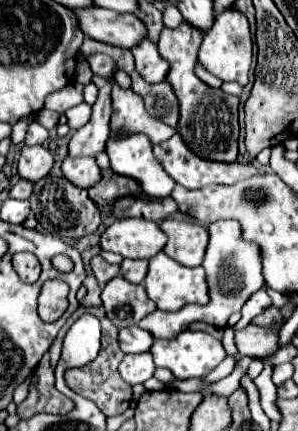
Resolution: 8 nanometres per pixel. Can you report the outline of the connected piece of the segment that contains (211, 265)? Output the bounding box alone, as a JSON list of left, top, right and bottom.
[139,221,265,339]

